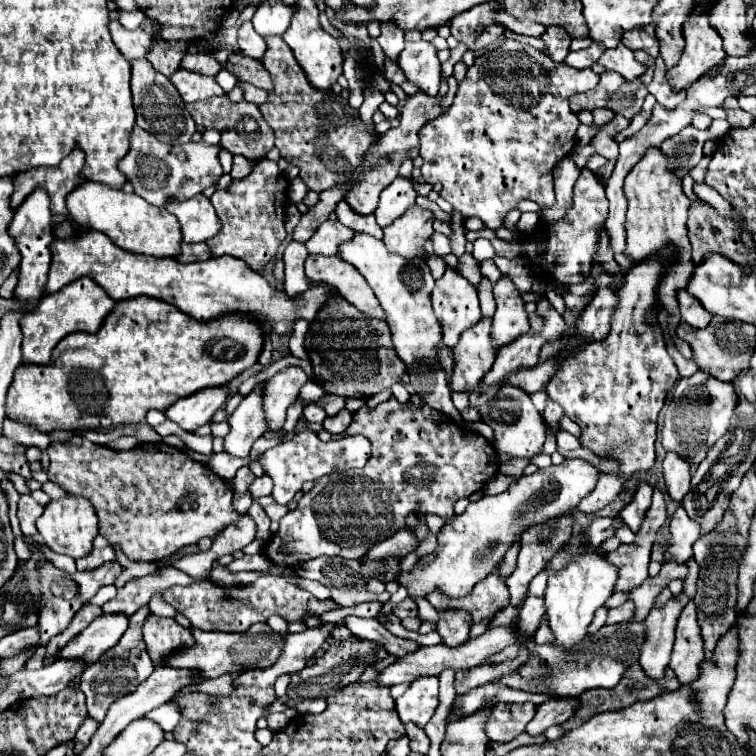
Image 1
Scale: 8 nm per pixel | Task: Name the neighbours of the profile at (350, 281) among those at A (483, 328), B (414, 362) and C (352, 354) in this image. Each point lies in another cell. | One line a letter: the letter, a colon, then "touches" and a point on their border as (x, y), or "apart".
A: apart
B: touches (366, 283)
C: touches (361, 311)

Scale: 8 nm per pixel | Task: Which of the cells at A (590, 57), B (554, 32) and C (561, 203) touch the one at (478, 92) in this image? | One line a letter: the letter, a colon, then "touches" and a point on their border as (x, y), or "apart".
A: touches (575, 67)
B: touches (552, 58)
C: touches (553, 181)

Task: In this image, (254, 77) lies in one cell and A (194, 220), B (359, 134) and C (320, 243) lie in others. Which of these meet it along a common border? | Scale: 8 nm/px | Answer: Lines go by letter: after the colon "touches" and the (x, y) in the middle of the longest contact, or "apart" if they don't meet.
A: apart
B: touches (268, 73)
C: apart

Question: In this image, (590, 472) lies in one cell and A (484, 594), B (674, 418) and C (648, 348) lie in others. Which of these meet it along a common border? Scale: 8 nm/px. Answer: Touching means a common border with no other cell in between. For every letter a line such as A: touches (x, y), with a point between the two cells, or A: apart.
A: touches (467, 593)
B: apart
C: touches (590, 492)

